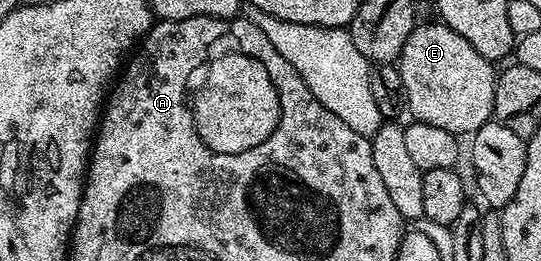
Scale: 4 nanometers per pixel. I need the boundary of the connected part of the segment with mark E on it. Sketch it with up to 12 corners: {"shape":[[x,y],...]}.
{"shape":[[440,20],[399,59],[408,113],[458,136],[493,118],[497,74]]}

